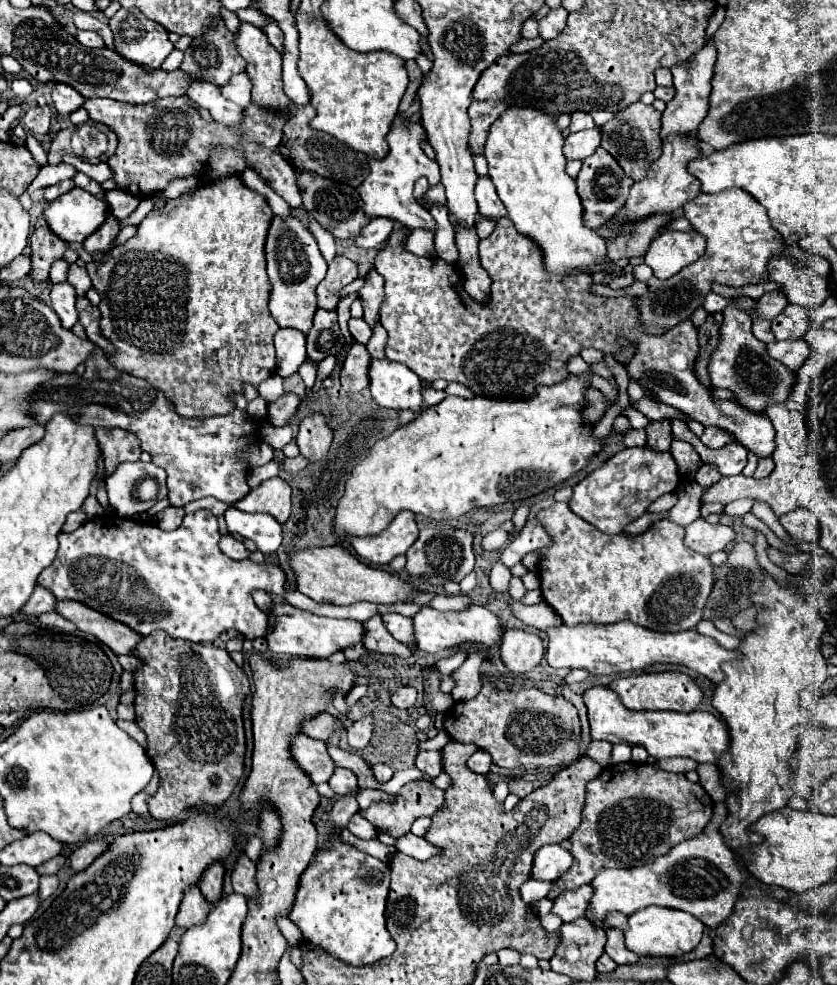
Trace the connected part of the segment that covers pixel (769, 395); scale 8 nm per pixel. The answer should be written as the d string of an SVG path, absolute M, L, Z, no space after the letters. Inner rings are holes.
M729 305L723 311L719 343L715 353L711 355L707 369L713 389L729 389L733 393L733 401L753 413L765 413L769 405L783 403L795 383L795 373L783 363L777 363L773 357L769 357L767 345L763 345L751 333L751 317L735 305Z

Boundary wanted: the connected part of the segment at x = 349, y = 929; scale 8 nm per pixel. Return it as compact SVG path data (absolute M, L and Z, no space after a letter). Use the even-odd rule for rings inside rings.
M337 833L329 835L315 857L299 879L297 897L289 913L289 919L299 927L303 939L355 967L389 957L395 951L395 941L385 927L389 865L343 843ZM315 857L321 857L319 863L315 863Z

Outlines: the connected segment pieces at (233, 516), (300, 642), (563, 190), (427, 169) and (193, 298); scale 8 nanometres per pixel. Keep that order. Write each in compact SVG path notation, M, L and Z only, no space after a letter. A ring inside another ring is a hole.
M235 507L225 511L225 525L231 535L255 541L261 553L273 553L281 545L281 525L267 513L245 513Z
M273 601L273 625L265 633L267 645L277 655L291 655L291 657L311 657L311 659L325 659L335 651L341 651L353 643L361 643L363 627L359 621L351 619L329 619L299 607L289 605L287 601Z
M509 107L501 113L501 117L493 123L487 143L485 143L485 159L489 163L489 175L495 185L499 199L503 201L509 219L515 223L517 231L531 237L541 249L545 257L545 269L549 273L567 275L573 267L581 265L607 265L605 261L605 241L593 231L583 227L583 205L575 189L575 181L565 173L565 157L563 157L563 135L557 127L555 117L545 115L533 107Z
M403 119L397 127L391 127L387 135L389 153L385 159L369 159L371 173L369 177L359 185L359 195L363 199L363 211L365 215L373 217L387 217L395 223L407 227L407 229L435 229L435 221L429 211L425 211L413 197L413 185L419 177L427 177L431 185L437 185L439 179L439 165L431 161L423 149L421 141L425 139L425 129L421 123L409 123L409 119Z
M227 175L227 177L221 177L219 181L215 181L211 185L189 189L181 197L165 201L165 205L161 209L153 209L141 221L135 237L127 239L123 245L113 247L109 253L103 255L101 261L87 263L87 273L93 281L93 287L101 295L101 303L99 303L101 321L99 323L101 323L103 335L117 349L115 355L109 357L109 361L117 369L127 371L135 377L143 377L143 379L151 381L155 387L159 387L161 391L165 391L167 399L171 403L175 403L177 413L183 415L183 417L201 419L201 417L211 417L211 415L225 415L235 407L235 403L229 399L231 393L243 393L243 383L251 383L251 385L257 387L261 381L265 381L275 371L273 335L277 333L279 325L273 321L269 307L267 307L271 287L269 287L269 277L267 277L267 271L265 271L265 235L269 231L269 223L273 221L273 217L275 215L273 215L267 199L263 195L249 189L241 181L239 175Z

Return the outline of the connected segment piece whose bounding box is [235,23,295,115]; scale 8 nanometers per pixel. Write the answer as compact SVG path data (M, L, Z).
M241 23L239 27L239 35L235 37L235 43L237 43L237 49L241 53L241 57L247 61L247 75L253 83L253 99L251 103L253 105L259 105L259 107L265 107L269 111L277 111L277 113L283 113L283 115L291 115L295 105L289 103L289 99L285 99L285 93L283 93L283 81L281 81L281 55L279 51L273 49L273 45L267 41L267 35L249 25L249 23Z

